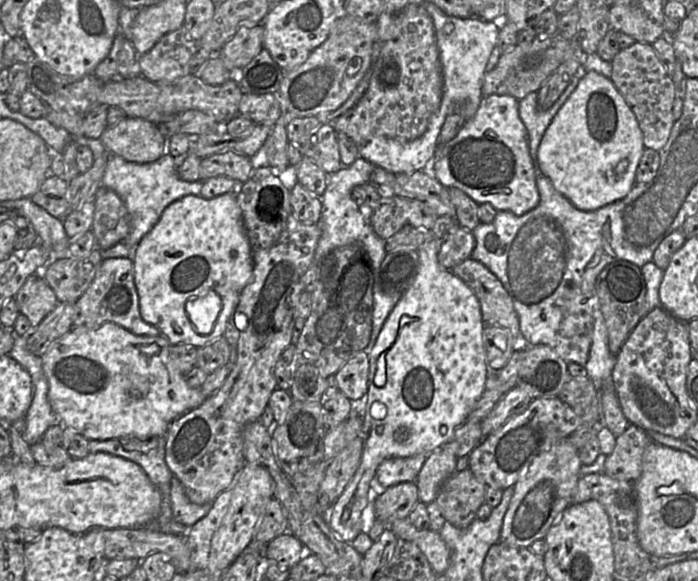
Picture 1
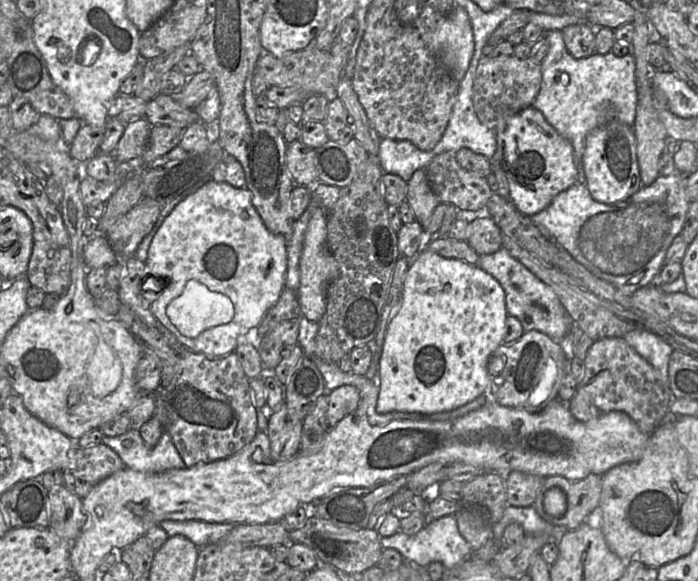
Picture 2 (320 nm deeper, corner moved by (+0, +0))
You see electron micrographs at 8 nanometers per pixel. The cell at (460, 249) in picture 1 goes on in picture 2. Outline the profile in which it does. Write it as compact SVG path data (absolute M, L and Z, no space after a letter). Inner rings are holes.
M491 216L474 219L469 222L467 242L479 255L492 254L502 248L502 231Z

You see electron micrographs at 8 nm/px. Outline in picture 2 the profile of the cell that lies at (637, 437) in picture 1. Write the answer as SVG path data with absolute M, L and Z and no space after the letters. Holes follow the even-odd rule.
M590 474L580 480L549 476L544 479L533 506L542 519L558 529L574 530L588 520L596 520L601 490L602 475ZM554 486L561 487L567 495L567 511L561 517L553 517L544 509L544 495Z

